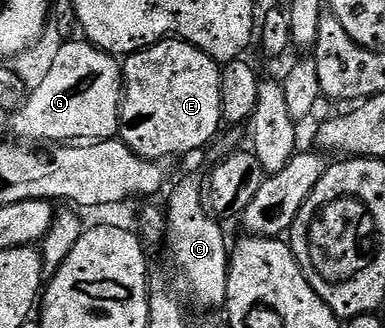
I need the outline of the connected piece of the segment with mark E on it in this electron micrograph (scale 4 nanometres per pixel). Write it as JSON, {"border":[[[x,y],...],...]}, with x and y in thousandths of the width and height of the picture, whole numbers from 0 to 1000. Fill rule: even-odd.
{"border":[[[431,116],[332,168],[319,189],[312,430],[395,494],[527,454],[579,384],[571,253],[574,201],[564,186],[465,116]]]}

